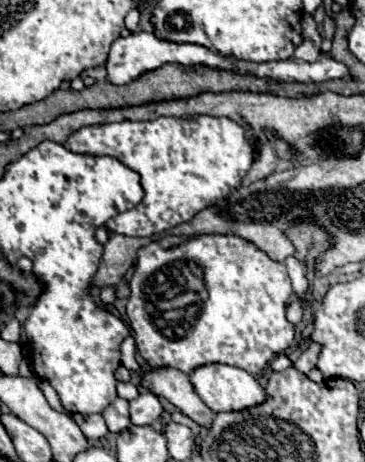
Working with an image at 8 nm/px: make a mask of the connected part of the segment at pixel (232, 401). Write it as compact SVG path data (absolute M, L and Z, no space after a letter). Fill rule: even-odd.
M206 364L206 366L198 366L192 374L190 374L190 382L196 390L196 394L204 400L204 404L212 410L212 412L230 412L230 410L244 410L250 406L256 406L260 402L266 400L266 392L264 388L242 368L234 368L234 366L226 366L226 364Z

